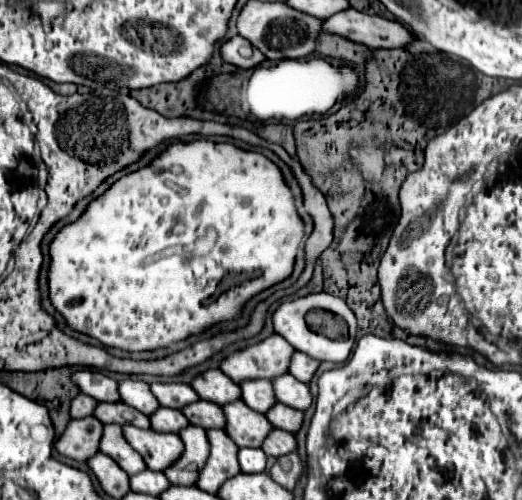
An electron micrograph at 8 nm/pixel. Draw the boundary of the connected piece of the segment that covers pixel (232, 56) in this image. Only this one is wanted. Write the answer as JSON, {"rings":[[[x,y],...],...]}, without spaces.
{"rings":[[[234,36],[220,46],[220,58],[238,68],[256,68],[258,64],[262,64],[266,60],[260,54],[260,50],[250,46],[250,42],[246,42],[240,36]]]}

